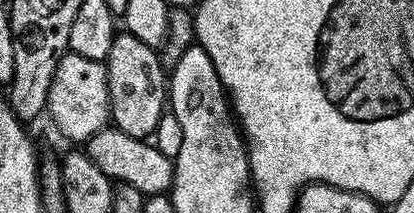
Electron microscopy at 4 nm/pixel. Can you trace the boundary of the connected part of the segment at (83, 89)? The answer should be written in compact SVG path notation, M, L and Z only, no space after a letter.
M67 52L60 60L50 85L48 114L54 117L54 122L64 137L71 138L79 144L85 143L96 132L107 129L111 117L105 65L96 60L88 60L79 54Z

